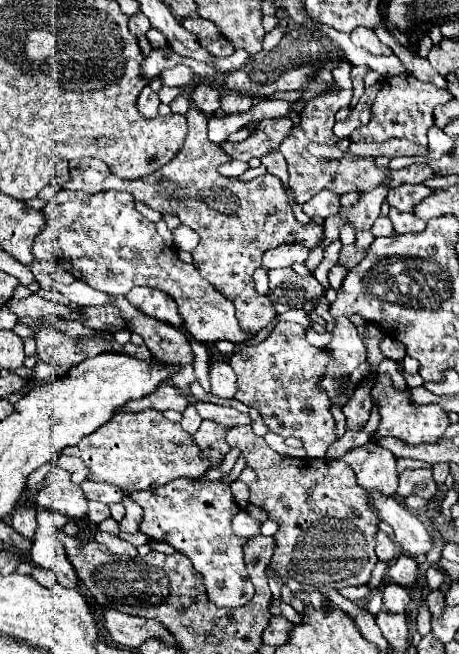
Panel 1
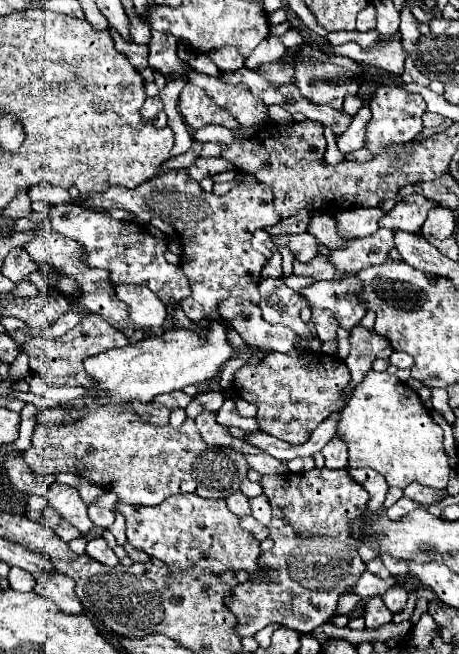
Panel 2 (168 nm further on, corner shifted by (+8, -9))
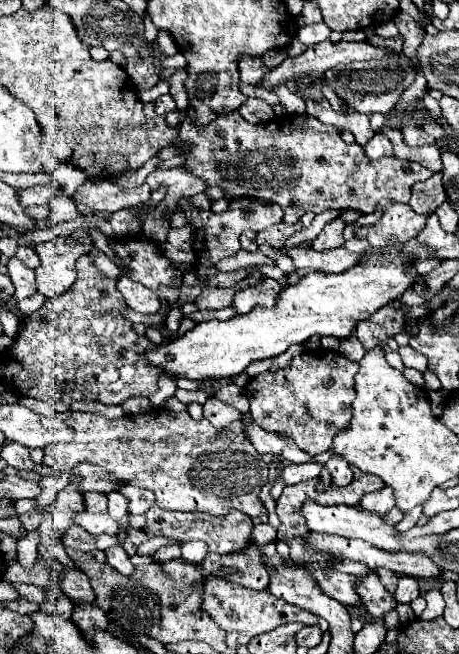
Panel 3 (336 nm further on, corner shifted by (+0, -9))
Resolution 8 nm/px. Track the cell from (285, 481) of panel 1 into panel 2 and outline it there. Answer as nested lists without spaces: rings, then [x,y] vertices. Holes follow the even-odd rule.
[[[311,469],[285,475],[263,475],[263,493],[271,501],[273,519],[269,537],[275,541],[271,551],[261,553],[259,563],[269,569],[233,587],[225,607],[235,615],[235,635],[253,637],[269,623],[281,623],[299,633],[309,633],[327,623],[337,601],[365,571],[357,555],[357,541],[351,539],[355,519],[367,515],[367,491],[349,475],[347,469]]]

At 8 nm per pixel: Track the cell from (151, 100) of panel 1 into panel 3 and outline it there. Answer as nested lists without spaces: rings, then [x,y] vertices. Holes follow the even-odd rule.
[[[163,95],[155,101],[155,113],[157,115],[165,115],[167,111],[173,111],[173,109],[177,109],[177,107],[175,107],[175,101],[171,95]]]

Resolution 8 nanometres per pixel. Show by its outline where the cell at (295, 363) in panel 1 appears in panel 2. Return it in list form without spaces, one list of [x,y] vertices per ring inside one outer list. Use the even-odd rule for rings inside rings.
[[[293,349],[289,353],[271,353],[261,363],[257,363],[255,367],[241,367],[235,373],[235,389],[239,391],[239,395],[245,401],[257,405],[257,417],[255,419],[259,421],[261,431],[265,431],[277,439],[283,439],[291,445],[307,443],[311,433],[315,431],[315,427],[323,419],[345,409],[347,397],[343,395],[343,391],[347,387],[349,387],[349,369],[347,369],[345,361],[335,357],[335,355],[321,353],[321,351]]]

